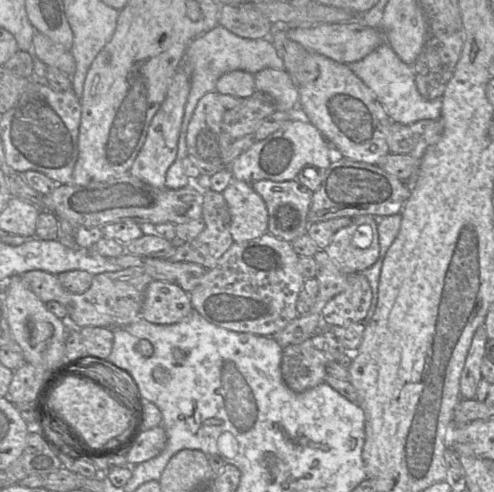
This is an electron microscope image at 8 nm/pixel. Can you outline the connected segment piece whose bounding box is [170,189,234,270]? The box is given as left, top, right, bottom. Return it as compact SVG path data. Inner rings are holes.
M208 189L203 191L203 196L202 218L205 222L204 230L190 241L177 243L170 260L173 262L196 263L208 270L217 264L217 261L231 247L234 240L230 233L229 210L222 194Z

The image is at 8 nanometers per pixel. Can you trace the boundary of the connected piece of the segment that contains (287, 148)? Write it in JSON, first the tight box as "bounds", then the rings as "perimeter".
{"bounds":[229,118,331,184],"perimeter":[[[295,118],[267,138],[256,141],[232,162],[229,170],[233,179],[248,184],[259,180],[283,182],[296,179],[305,166],[327,169],[331,164],[330,152],[331,145],[313,124],[304,118]]]}

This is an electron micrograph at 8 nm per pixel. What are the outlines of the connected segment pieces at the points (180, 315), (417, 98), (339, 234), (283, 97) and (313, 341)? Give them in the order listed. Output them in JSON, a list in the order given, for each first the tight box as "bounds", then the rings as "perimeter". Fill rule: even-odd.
[{"bounds":[141,280,192,325],"perimeter":[[[153,280],[146,288],[141,317],[158,325],[176,324],[192,311],[189,293],[180,286]]]},{"bounds":[347,42,442,125],"perimeter":[[[387,42],[362,60],[347,65],[376,94],[393,123],[410,125],[420,120],[441,117],[442,97],[424,99],[417,89],[413,67],[405,64]]]},{"bounds":[324,215,380,273],"perimeter":[[[369,215],[350,218],[352,222],[336,231],[324,250],[343,272],[362,273],[380,254],[377,218]]]},{"bounds":[256,69,299,111],"perimeter":[[[263,69],[256,74],[256,91],[264,92],[275,101],[278,111],[298,108],[299,92],[292,76],[285,70]]]},{"bounds":[281,332,346,393],"perimeter":[[[318,332],[301,344],[283,349],[281,372],[287,386],[297,393],[325,382],[326,366],[346,352],[329,332]]]}]

